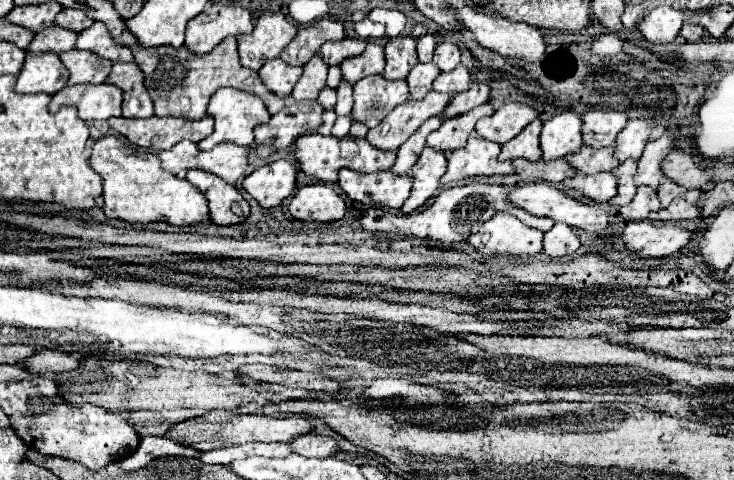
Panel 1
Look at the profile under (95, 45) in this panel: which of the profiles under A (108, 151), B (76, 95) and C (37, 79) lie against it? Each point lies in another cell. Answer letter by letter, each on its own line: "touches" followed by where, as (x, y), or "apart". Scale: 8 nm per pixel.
A: apart
B: apart
C: apart

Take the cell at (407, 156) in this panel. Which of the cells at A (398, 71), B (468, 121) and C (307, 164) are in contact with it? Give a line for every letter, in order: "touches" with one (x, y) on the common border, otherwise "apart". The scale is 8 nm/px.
A: apart
B: touches (432, 131)
C: touches (394, 160)

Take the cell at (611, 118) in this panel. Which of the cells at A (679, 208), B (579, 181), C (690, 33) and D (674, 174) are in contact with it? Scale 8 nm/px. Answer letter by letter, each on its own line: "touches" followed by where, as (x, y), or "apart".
A: apart
B: apart
C: apart
D: apart

